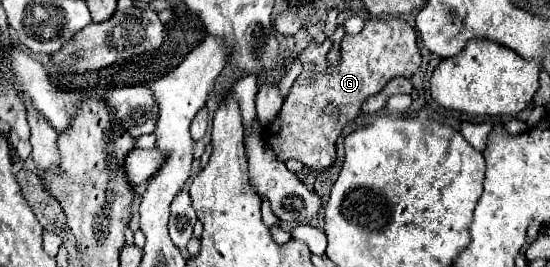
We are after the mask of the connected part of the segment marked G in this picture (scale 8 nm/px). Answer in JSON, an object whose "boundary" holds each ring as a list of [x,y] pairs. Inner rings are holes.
{"boundary":[[[372,17],[358,35],[344,35],[336,65],[328,63],[330,49],[332,41],[326,39],[320,45],[312,41],[300,53],[298,59],[302,63],[302,73],[294,81],[274,125],[270,127],[270,133],[264,133],[264,141],[274,149],[280,161],[298,159],[302,165],[316,171],[328,169],[336,161],[336,139],[342,133],[340,121],[356,119],[362,103],[370,95],[380,93],[392,77],[410,77],[420,67],[416,31],[398,17]],[[330,103],[340,109],[340,121],[324,111]]]}

